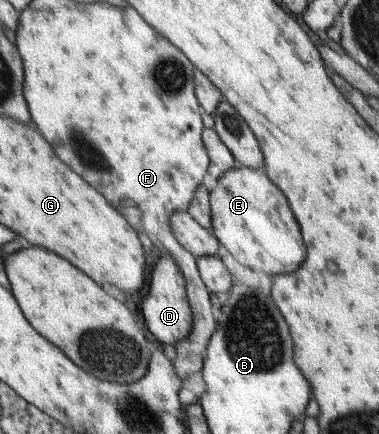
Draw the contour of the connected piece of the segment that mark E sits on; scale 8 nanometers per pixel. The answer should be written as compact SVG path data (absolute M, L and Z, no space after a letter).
M243 166L227 171L217 180L210 199L214 234L241 265L267 274L289 274L305 262L307 246L303 242L301 248L299 222L285 194L267 174Z

